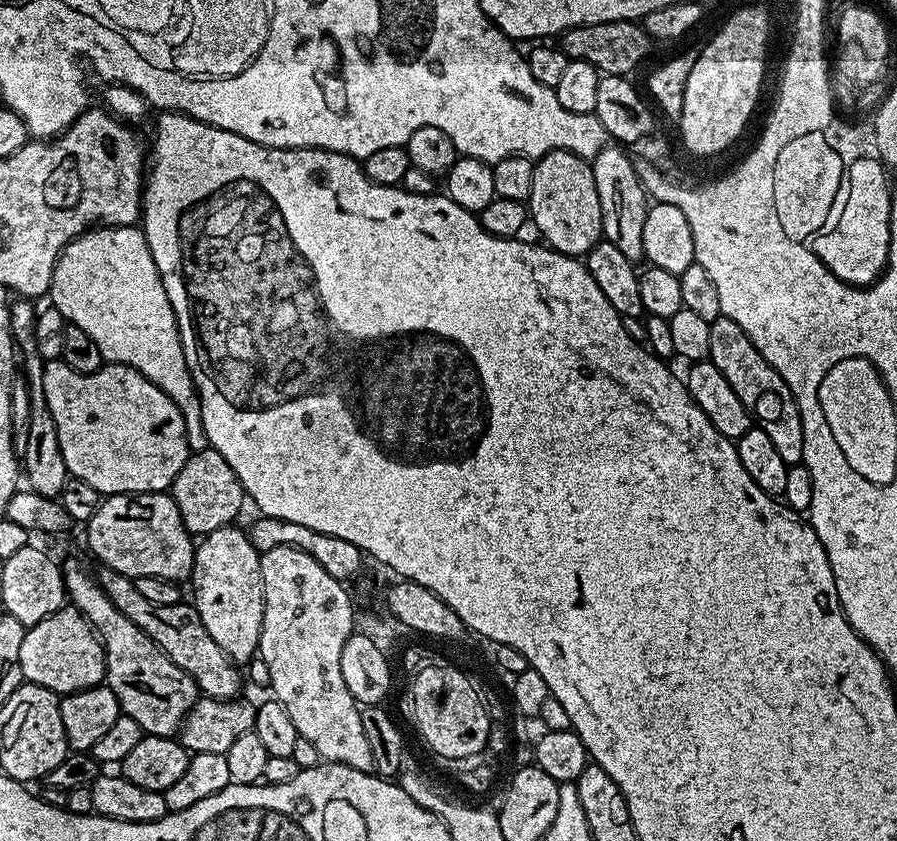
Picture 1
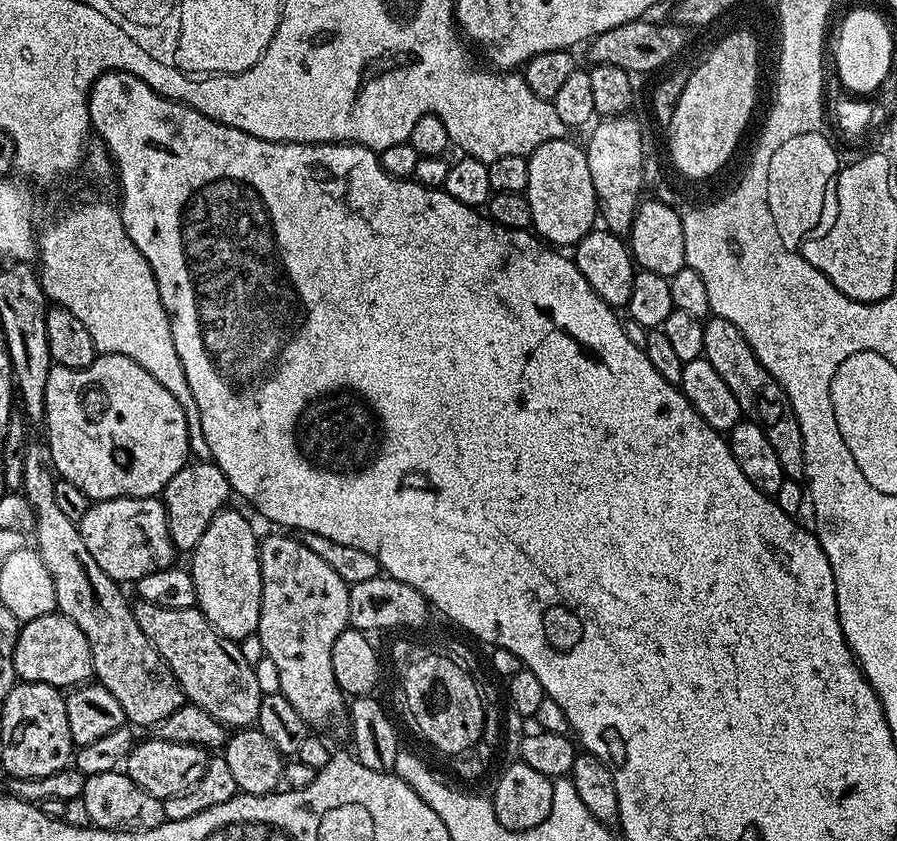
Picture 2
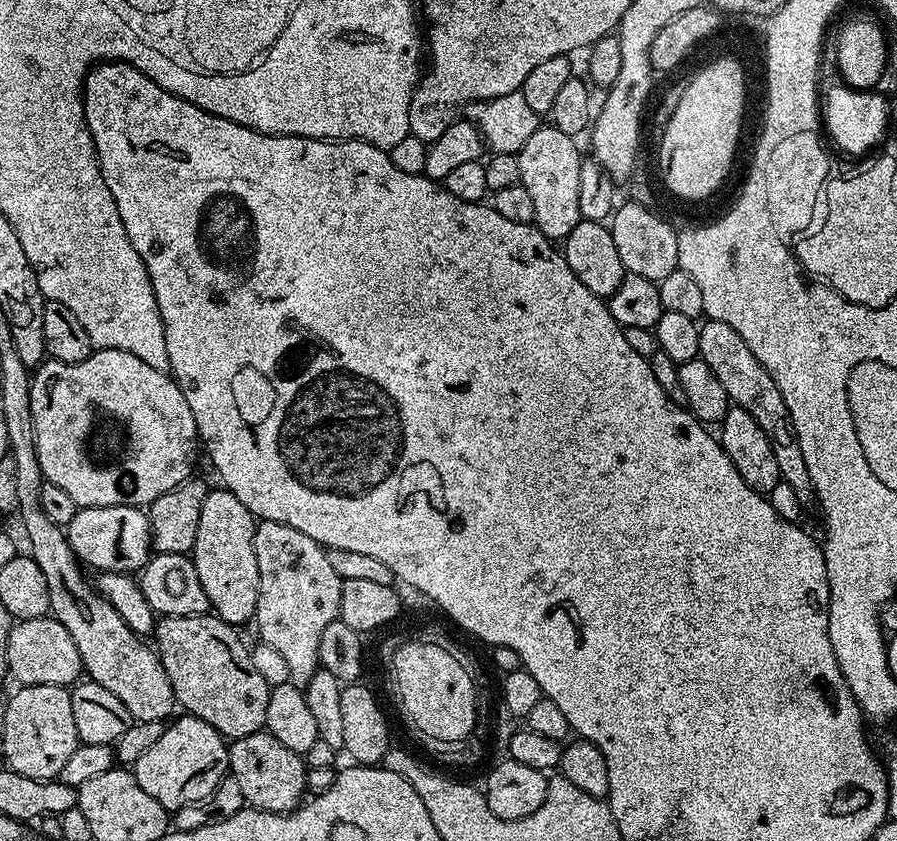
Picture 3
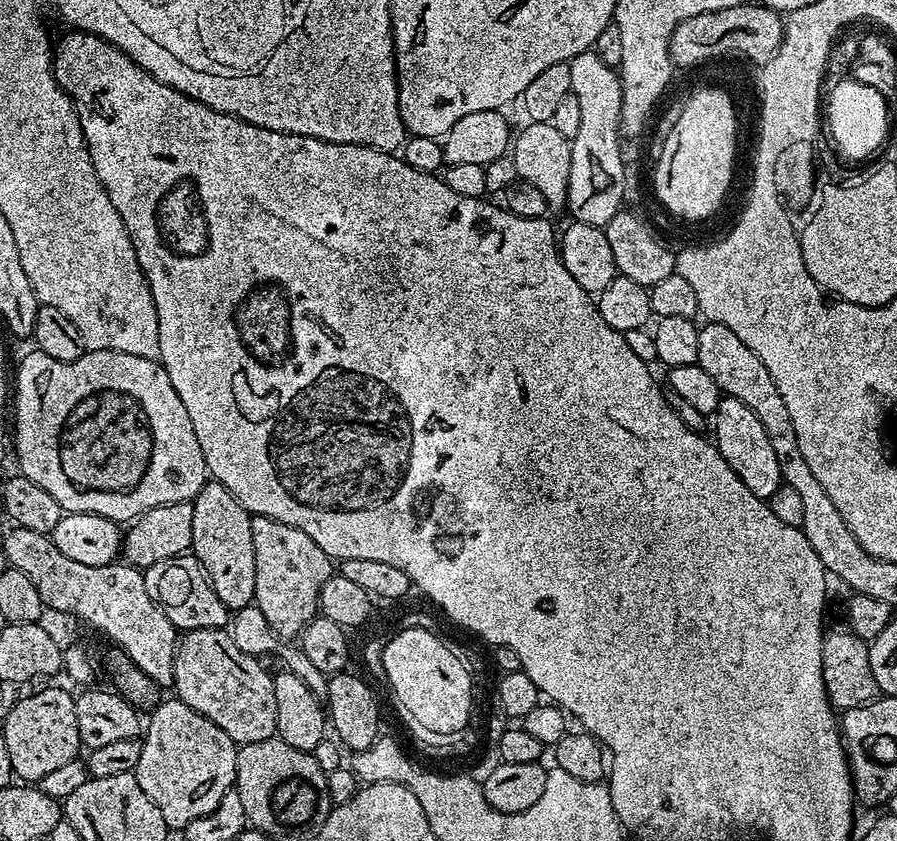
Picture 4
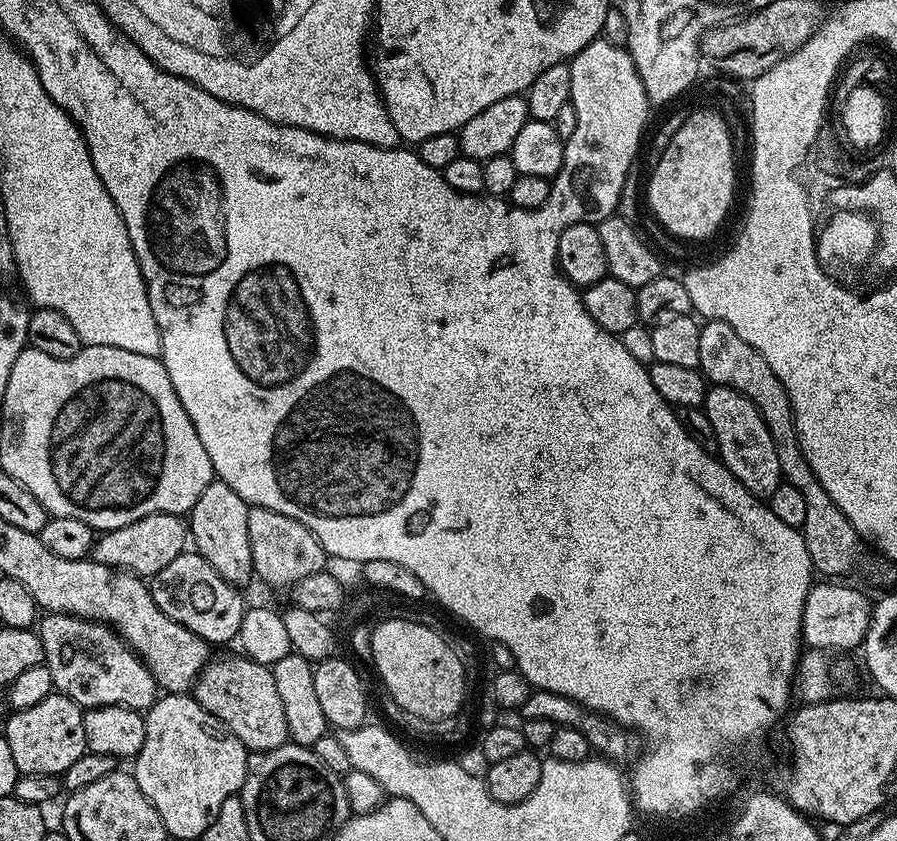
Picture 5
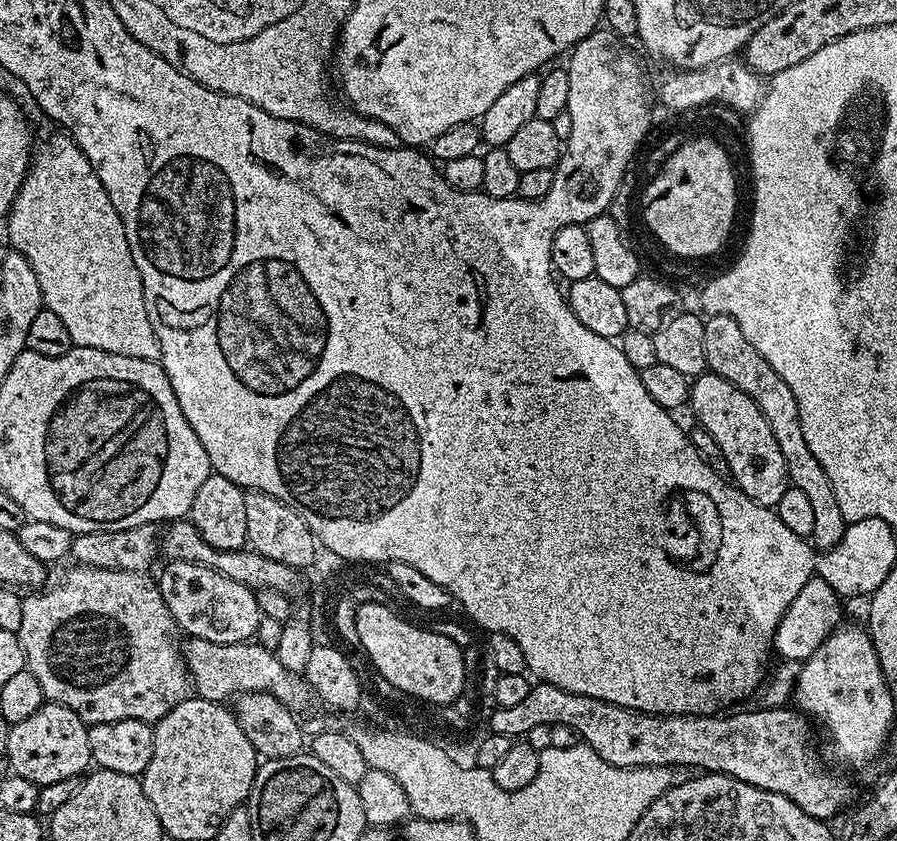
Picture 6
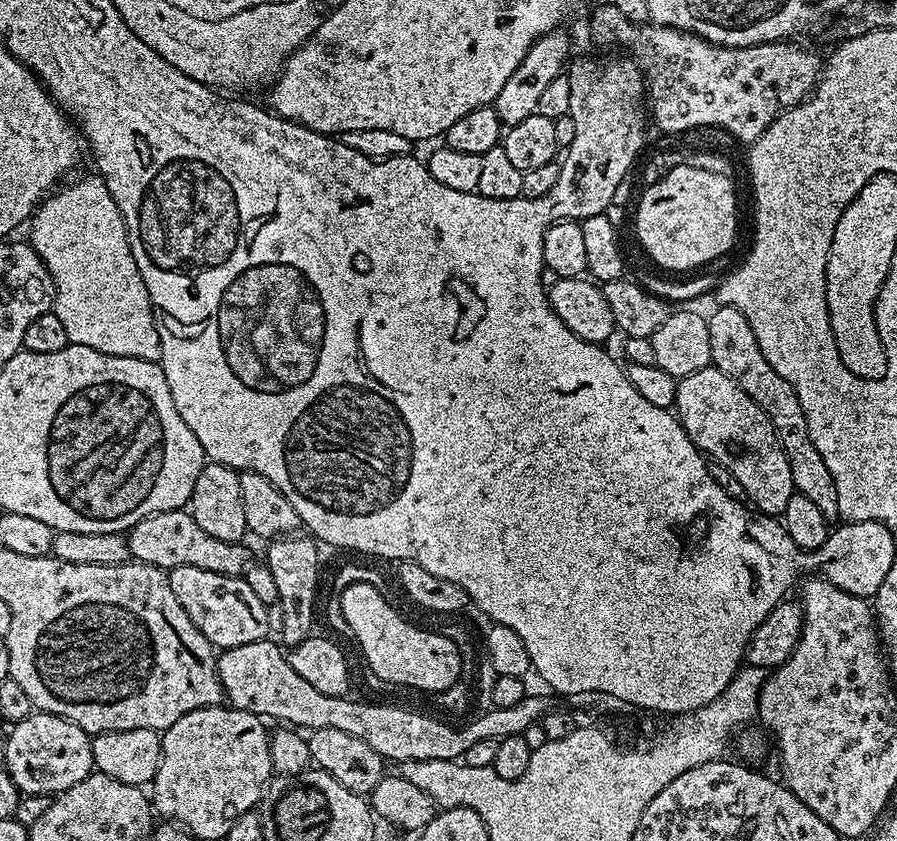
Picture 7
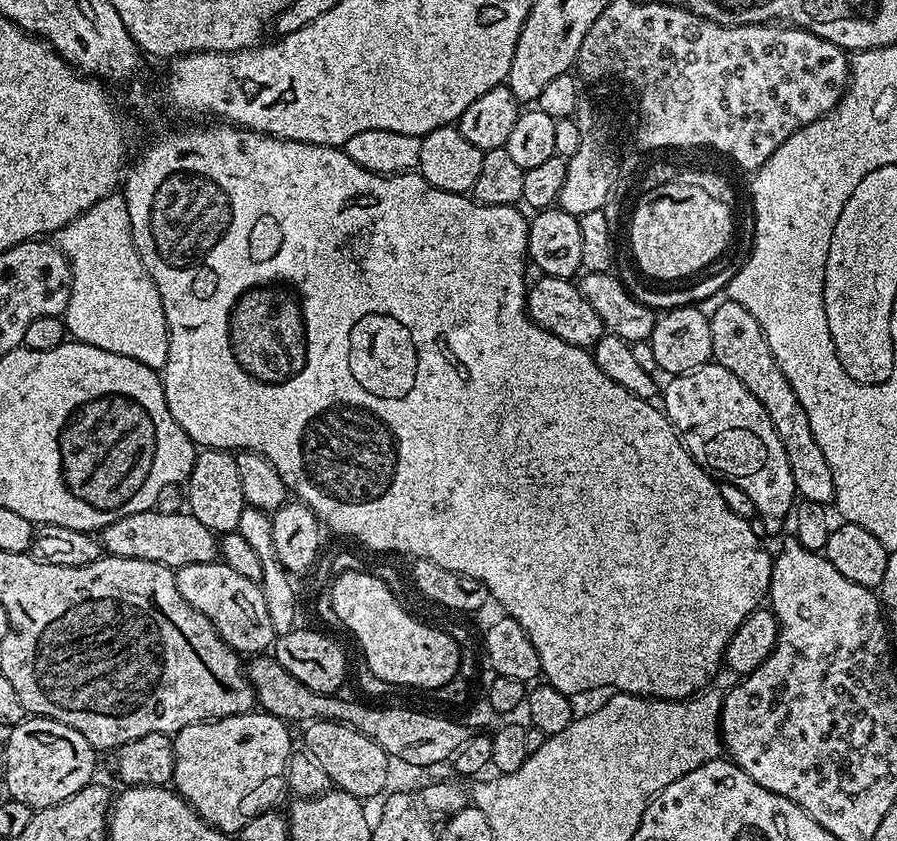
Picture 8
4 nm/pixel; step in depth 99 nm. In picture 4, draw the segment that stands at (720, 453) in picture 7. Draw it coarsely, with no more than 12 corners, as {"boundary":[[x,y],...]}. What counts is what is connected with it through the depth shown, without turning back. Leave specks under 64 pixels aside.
{"boundary":[[721,395],[715,446],[750,494],[781,486],[778,457],[750,406]]}

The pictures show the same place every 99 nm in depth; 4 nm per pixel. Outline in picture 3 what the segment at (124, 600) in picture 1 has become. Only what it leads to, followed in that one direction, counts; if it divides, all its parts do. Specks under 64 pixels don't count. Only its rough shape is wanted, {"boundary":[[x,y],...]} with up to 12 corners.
{"boundary":[[215,614],[161,616],[176,703],[229,741],[261,731],[270,683]]}

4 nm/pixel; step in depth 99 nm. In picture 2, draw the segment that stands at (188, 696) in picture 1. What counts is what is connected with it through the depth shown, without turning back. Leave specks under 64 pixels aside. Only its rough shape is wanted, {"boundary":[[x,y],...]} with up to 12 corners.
{"boundary":[[29,447],[22,493],[56,607],[144,730],[186,703]]}

